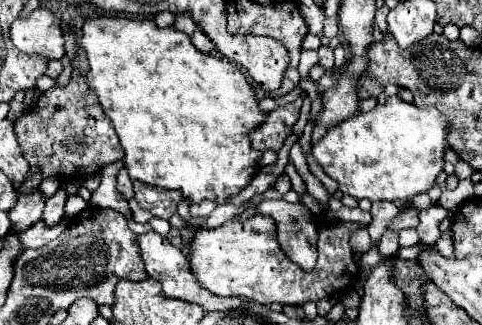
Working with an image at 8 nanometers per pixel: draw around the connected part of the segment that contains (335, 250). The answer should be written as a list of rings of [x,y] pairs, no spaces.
[[[256,212],[254,216],[250,216],[246,220],[230,220],[218,228],[210,228],[208,224],[198,226],[194,236],[192,236],[192,244],[190,244],[192,250],[190,250],[188,262],[190,262],[190,270],[192,270],[194,278],[200,282],[202,288],[210,290],[212,294],[242,296],[242,298],[250,298],[250,300],[266,304],[266,306],[270,306],[272,302],[302,306],[308,300],[318,302],[320,298],[328,296],[330,292],[346,290],[354,284],[360,270],[356,266],[352,246],[348,240],[350,240],[350,234],[358,228],[362,228],[362,226],[352,224],[352,222],[338,222],[338,224],[330,224],[330,226],[320,226],[318,228],[318,262],[316,262],[316,268],[310,272],[302,272],[302,268],[298,268],[294,262],[286,260],[286,256],[282,254],[280,244],[276,240],[274,220],[262,212]]]

